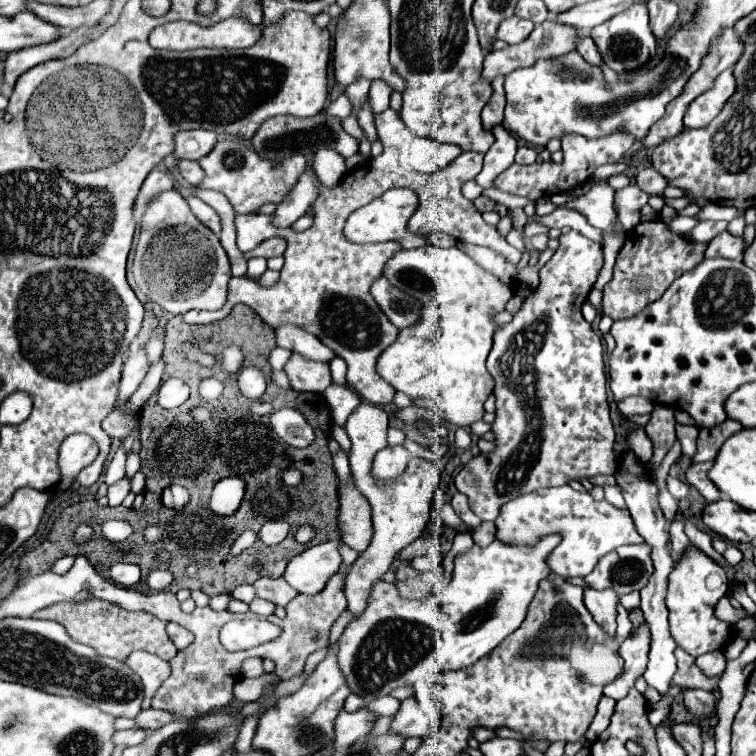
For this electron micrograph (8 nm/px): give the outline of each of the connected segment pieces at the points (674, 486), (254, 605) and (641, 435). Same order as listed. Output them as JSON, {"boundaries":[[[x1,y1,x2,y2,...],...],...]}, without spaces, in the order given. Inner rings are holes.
{"boundaries":[[[667,477,667,489,669,489,669,493,675,497,675,499,683,499,687,493,689,493,689,485,687,483,683,483,683,481,679,481,677,477]],[[255,597,255,599,249,603,249,611,255,613,255,615,259,615,259,617,269,617,269,615,273,615,273,609,275,609,273,603,269,603,269,601,265,601,265,599,259,599,259,597]],[[639,427,636,431,629,431,627,433,627,443,629,443,629,449,633,453,637,453,639,459,651,459,653,445,651,445,651,439,647,437,643,427]]]}

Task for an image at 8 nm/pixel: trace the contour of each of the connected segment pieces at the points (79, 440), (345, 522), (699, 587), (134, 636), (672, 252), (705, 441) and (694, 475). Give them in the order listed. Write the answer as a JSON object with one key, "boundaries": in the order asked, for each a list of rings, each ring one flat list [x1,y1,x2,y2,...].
{"boundaries":[[[71,435,63,441,59,451,59,465,61,465,61,481,59,489,69,489,75,475,87,467,97,457,95,441,87,435]],[[349,479,339,485,339,515,337,527,341,531,341,541,355,551,365,551,373,527,371,527,371,505,361,495,355,485,355,479]],[[691,547,675,569,669,575,669,589,667,589,667,609,669,609,669,625,671,637,679,647,683,647,689,655,699,657,709,651,723,649,729,643,729,637,735,635,735,627,731,623,723,623,715,617,713,609,717,601,727,595,731,581,727,579,725,571,701,553,697,547]],[[107,601,59,603,59,605,51,605,39,613,33,613,33,617,51,619,51,621,61,623,73,641,89,645,99,655,113,657,117,661,125,661,129,657,129,653,133,653,133,651,147,651,157,657,163,657,165,661,169,661,177,655,177,647,171,643,171,639,165,633,165,621,151,617,149,613,127,613]],[[645,221,627,231,623,249,617,255,613,279,603,289,603,313,611,319,627,319,639,313,645,305,657,301,665,289,705,259,707,243,697,243,673,233,663,221]],[[725,419,721,425,715,427,699,427,697,453,693,455,691,461,713,461,715,453,719,451,719,445,723,445,723,441,731,437,731,433,737,433,739,429,741,425,737,425,737,421,731,419]],[[711,463,707,465,691,465,687,471,685,471,685,481,695,487,703,497,705,501,715,501,721,497,721,493,711,485,711,481,707,481,707,469,711,467]]]}

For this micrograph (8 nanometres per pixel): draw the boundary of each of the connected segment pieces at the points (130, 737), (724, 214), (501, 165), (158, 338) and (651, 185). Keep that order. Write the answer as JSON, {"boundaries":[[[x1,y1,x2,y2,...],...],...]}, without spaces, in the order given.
{"boundaries":[[[127,729,127,731,117,731,115,735,113,735,113,741,117,743,117,745,125,745,125,747,129,747,129,745,139,745,145,737,147,737,147,729]],[[707,203,697,217,701,221,705,221,705,219,715,219,715,221,727,219,727,221,731,221,735,215,737,215,737,209,733,209,733,207,723,207,723,205,717,205,717,203]],[[497,125,493,129,493,135,495,135,495,143,485,153,485,169,475,179,475,181,479,181,481,187,489,187,491,179,495,179,501,171,505,171,513,163,517,143,519,143,517,137,513,133,509,133,503,125]],[[157,327,146,345,149,366,159,360,164,348,164,330]],[[645,167,637,173,637,185,649,195,661,195,669,183,659,171,655,171,653,167]]]}

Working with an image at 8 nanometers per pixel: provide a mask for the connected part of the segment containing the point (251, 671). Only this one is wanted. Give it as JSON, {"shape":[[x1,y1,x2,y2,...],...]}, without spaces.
{"shape":[[257,657,245,659,243,665,241,665,241,675,243,675,243,677,259,677,259,675,263,675,261,659,257,659]]}

